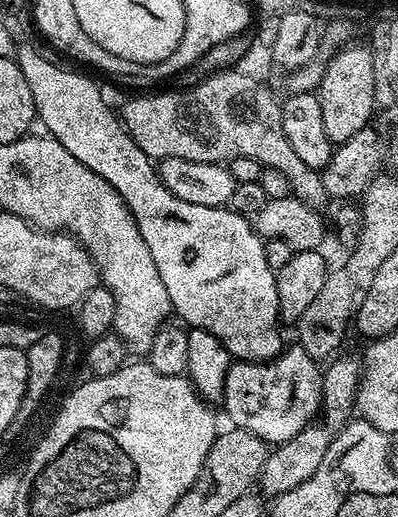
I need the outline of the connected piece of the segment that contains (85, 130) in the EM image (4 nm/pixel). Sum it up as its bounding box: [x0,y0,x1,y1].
[17,44,285,363]

